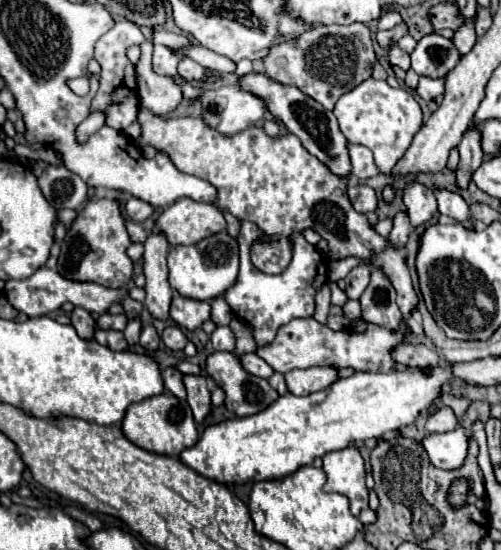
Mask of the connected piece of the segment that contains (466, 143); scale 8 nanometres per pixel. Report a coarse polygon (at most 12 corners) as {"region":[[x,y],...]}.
{"region":[[468,128],[458,150],[456,186],[466,190],[484,160],[480,130]]}

